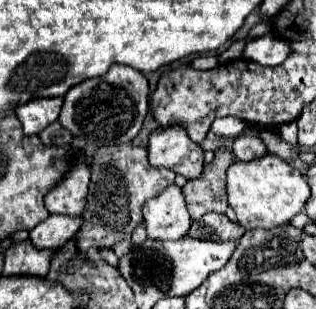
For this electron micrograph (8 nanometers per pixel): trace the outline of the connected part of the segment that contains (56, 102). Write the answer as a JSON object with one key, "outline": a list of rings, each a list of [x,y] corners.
{"outline":[[[50,97],[50,99],[32,99],[16,109],[16,117],[22,123],[24,133],[38,135],[44,131],[50,123],[54,123],[62,111],[62,97]]]}

